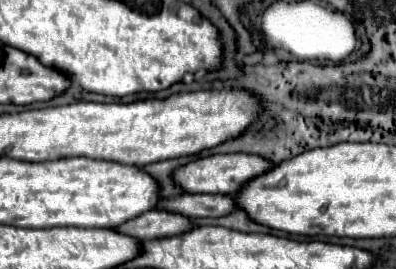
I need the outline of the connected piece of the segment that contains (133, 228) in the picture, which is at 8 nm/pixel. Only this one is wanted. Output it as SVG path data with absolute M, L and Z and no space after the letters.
M149 210L147 214L141 214L139 218L133 218L127 222L127 226L115 226L117 232L139 238L139 240L153 240L163 238L171 234L179 234L185 230L191 230L191 222L185 216L171 214L165 210Z

